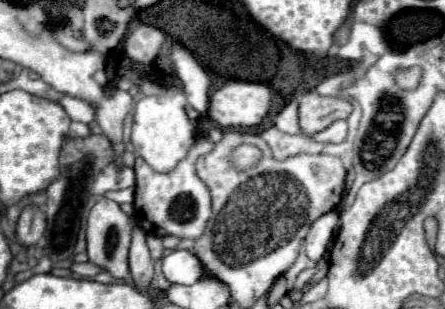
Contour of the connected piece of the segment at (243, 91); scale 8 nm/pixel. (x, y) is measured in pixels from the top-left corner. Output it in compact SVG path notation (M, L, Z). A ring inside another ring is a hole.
M228 81L224 85L224 95L228 95L228 99L224 99L224 111L220 111L220 99L216 99L216 95L220 95L220 91L214 91L214 95L210 97L208 115L214 121L218 121L222 129L259 125L268 113L272 98L268 85L250 83L250 81ZM212 107L216 107L216 111L212 111ZM250 111L257 111L257 124L247 123L250 119ZM238 119L240 119L239 127L230 126L238 125Z

